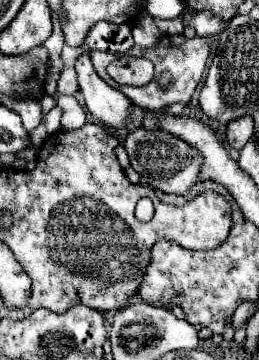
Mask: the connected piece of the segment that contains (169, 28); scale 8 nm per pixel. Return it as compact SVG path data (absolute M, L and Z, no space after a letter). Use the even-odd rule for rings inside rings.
M154 19L154 23L158 25L158 29L164 33L164 35L180 35L184 31L184 25L178 19L170 19L170 21L162 21L162 19Z

